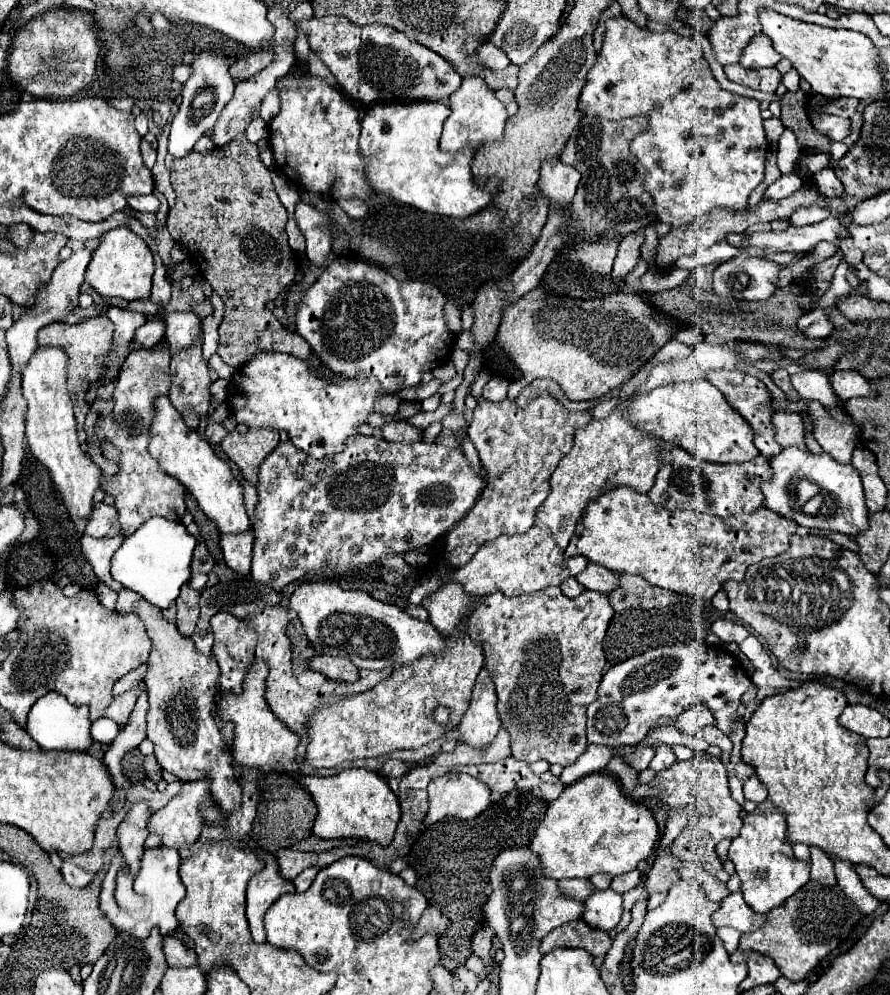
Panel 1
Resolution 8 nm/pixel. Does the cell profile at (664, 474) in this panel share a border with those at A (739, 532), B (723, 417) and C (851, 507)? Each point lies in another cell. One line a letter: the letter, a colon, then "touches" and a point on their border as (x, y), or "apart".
A: touches (700, 511)
B: touches (711, 461)
C: touches (765, 480)

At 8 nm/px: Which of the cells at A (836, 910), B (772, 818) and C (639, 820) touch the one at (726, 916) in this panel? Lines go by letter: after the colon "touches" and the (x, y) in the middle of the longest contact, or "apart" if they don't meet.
A: touches (758, 927)
B: touches (749, 904)
C: apart

